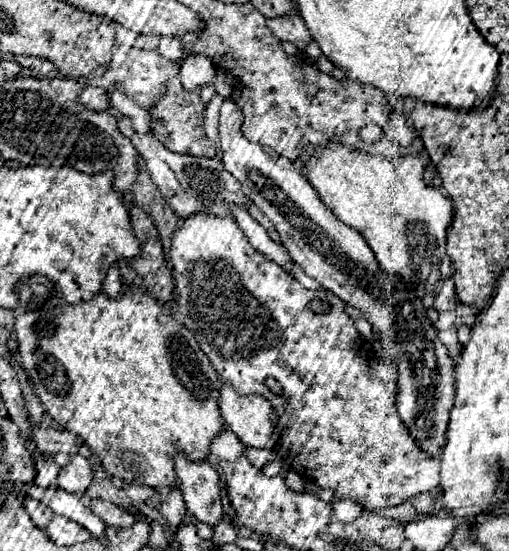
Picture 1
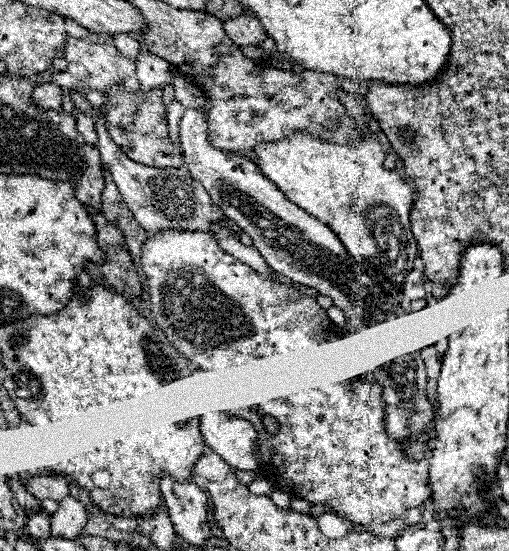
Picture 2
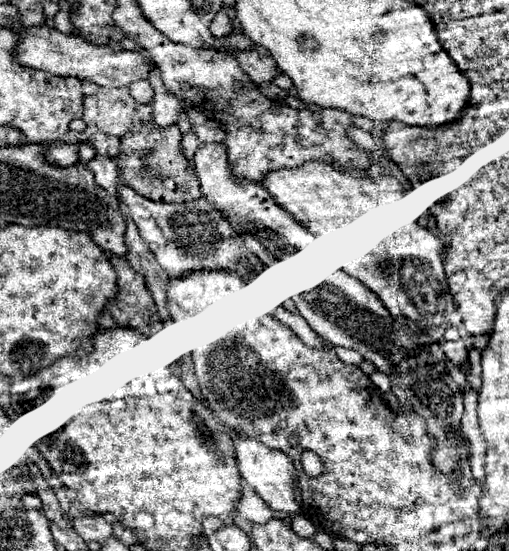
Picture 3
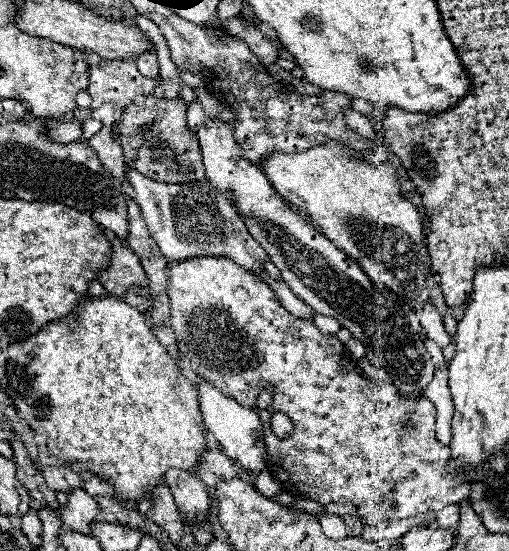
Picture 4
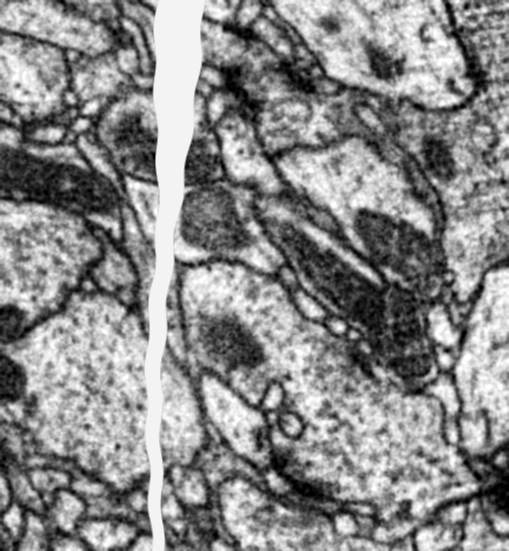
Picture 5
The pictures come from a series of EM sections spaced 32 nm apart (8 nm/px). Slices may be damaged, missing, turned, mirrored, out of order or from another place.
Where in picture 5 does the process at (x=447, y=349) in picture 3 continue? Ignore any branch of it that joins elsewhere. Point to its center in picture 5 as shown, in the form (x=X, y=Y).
(x=441, y=329)

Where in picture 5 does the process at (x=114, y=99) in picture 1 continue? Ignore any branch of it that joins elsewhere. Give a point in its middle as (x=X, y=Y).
(x=205, y=222)

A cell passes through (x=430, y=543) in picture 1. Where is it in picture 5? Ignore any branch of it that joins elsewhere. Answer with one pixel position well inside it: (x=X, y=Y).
(x=432, y=541)

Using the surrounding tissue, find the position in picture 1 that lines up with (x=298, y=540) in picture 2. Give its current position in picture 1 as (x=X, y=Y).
(x=308, y=522)

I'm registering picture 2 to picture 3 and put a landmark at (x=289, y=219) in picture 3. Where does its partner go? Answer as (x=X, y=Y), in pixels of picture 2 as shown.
(x=272, y=189)

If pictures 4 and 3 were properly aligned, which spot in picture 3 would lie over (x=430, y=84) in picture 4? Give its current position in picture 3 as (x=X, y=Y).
(x=427, y=95)

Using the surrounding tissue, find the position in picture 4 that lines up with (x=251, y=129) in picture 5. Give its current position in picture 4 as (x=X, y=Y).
(x=232, y=128)

